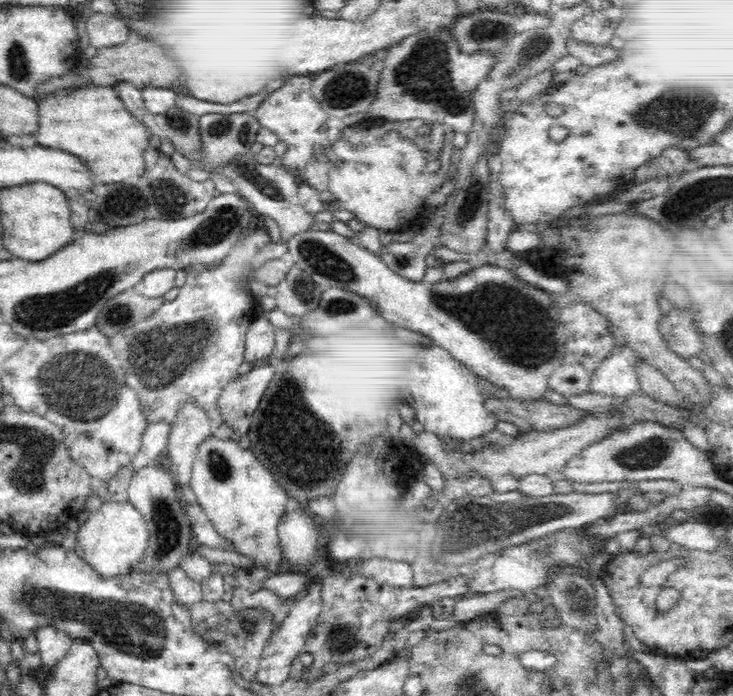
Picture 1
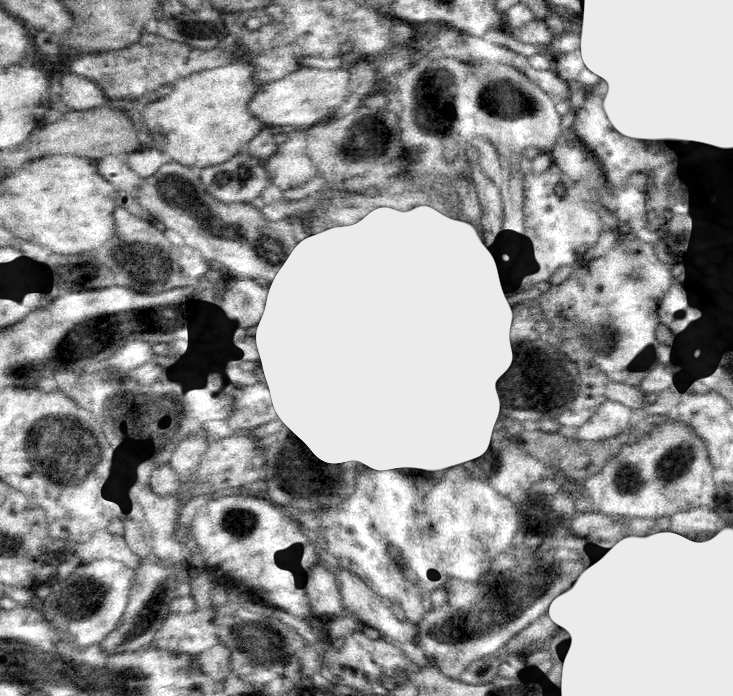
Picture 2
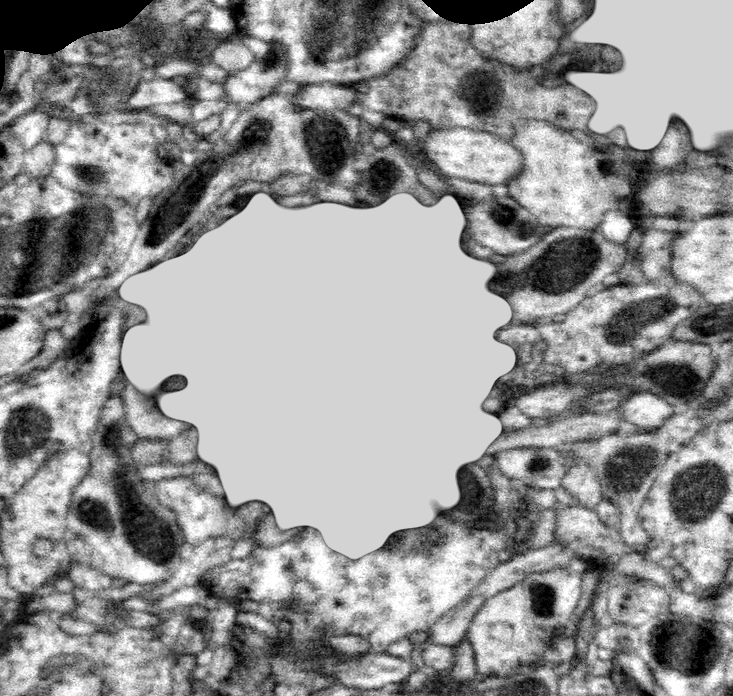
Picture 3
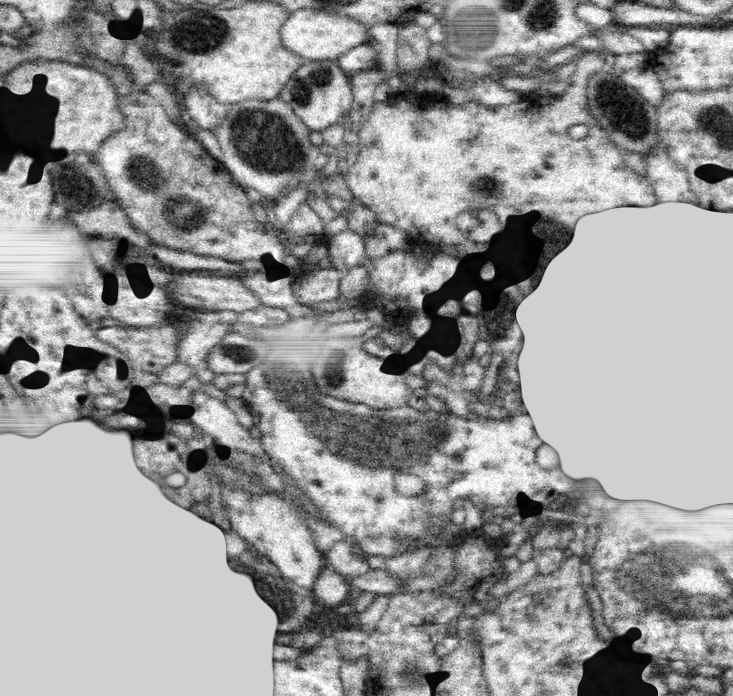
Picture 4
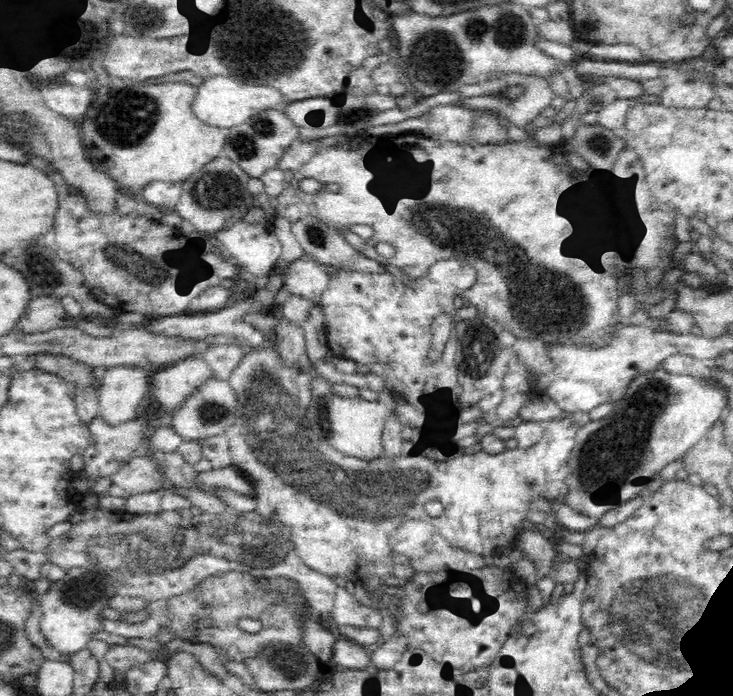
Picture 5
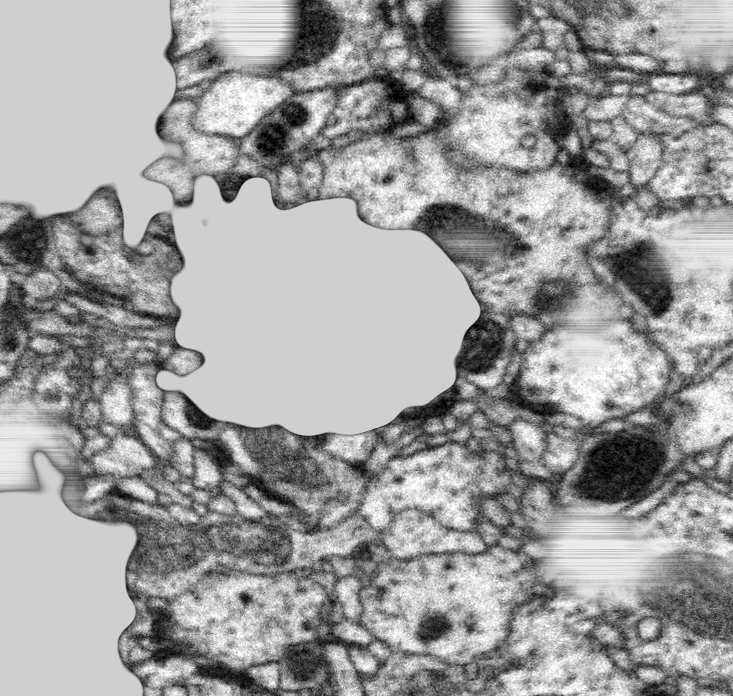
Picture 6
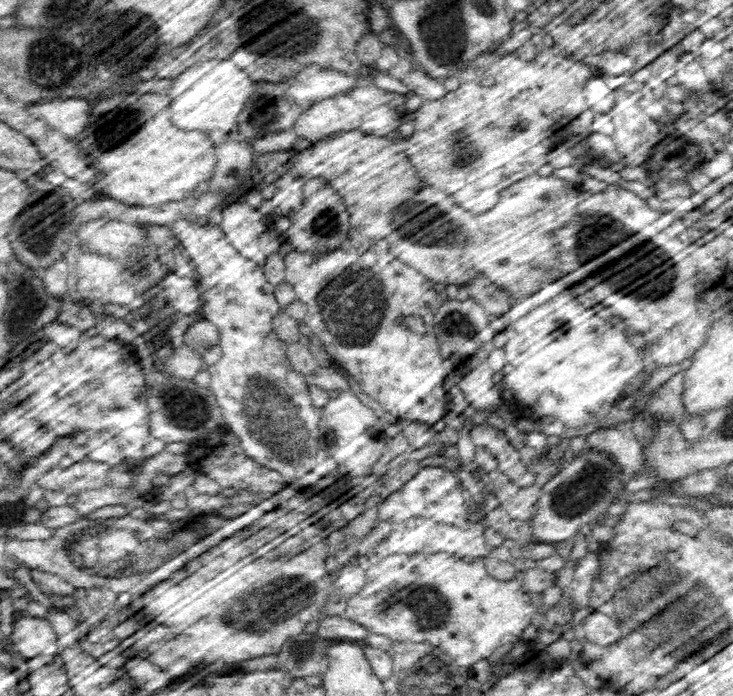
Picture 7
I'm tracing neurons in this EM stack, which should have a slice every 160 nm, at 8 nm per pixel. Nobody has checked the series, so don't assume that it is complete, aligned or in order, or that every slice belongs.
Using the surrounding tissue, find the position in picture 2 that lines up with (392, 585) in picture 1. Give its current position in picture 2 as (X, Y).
(409, 652)

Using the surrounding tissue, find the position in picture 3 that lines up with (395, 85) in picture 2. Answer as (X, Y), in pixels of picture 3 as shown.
(369, 143)

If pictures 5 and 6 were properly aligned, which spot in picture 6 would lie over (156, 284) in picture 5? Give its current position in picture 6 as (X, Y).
(153, 284)

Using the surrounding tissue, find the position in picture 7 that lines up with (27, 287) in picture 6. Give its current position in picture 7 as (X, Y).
(35, 298)

